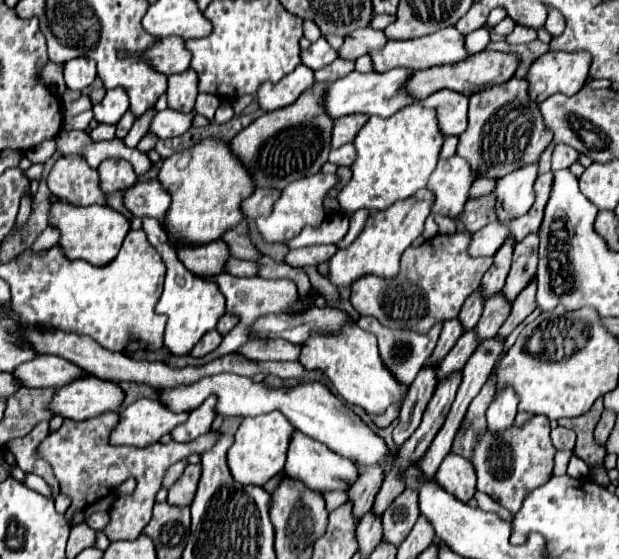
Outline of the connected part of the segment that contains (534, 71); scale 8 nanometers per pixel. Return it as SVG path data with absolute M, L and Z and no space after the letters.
M544 53L532 63L526 77L530 85L530 99L542 103L554 93L564 93L568 97L578 93L588 79L588 69L588 53Z

